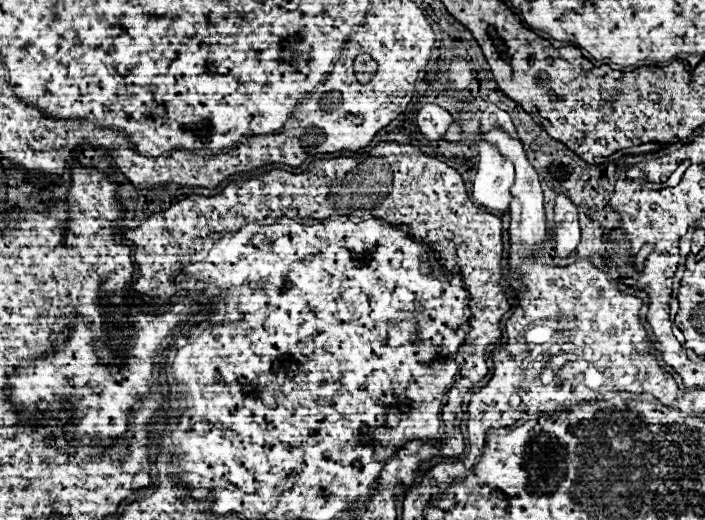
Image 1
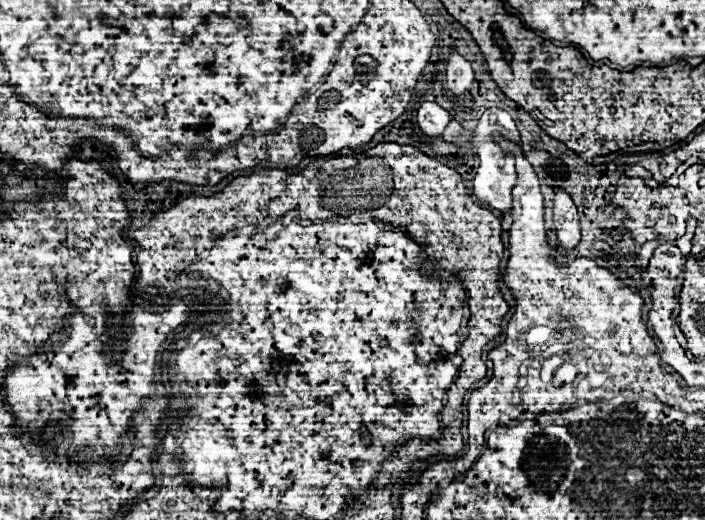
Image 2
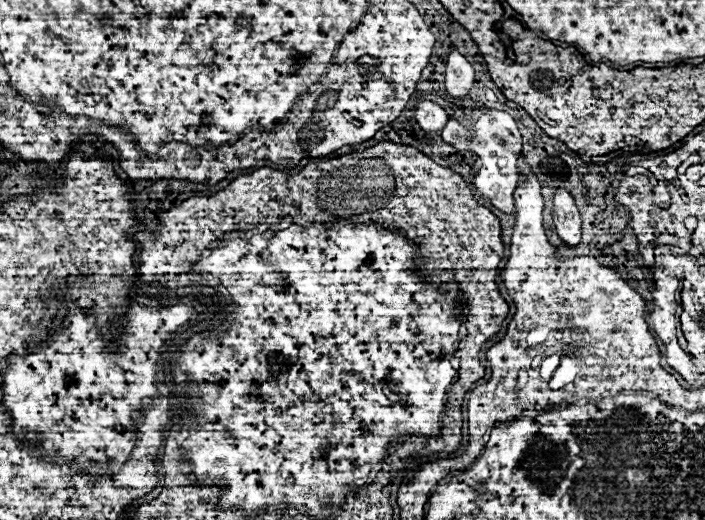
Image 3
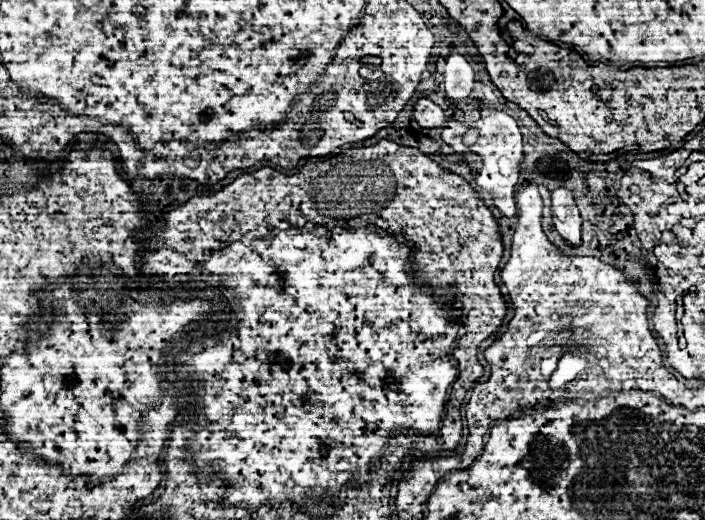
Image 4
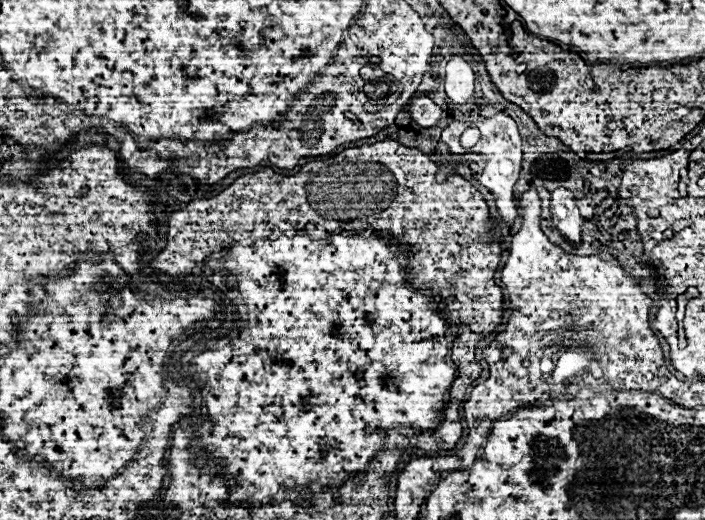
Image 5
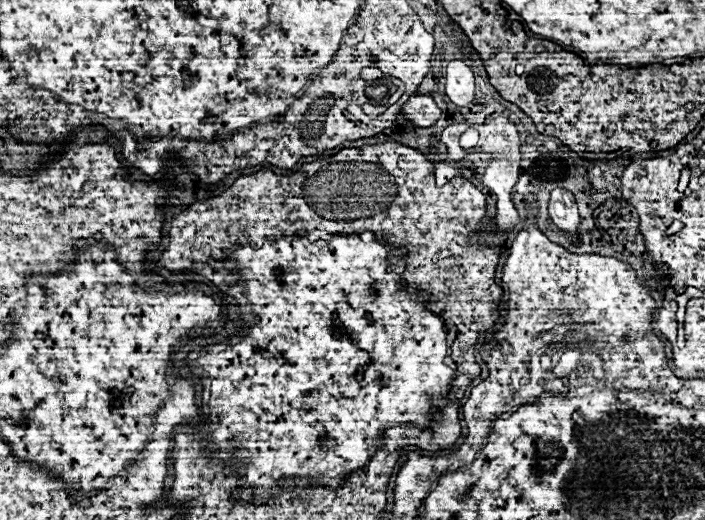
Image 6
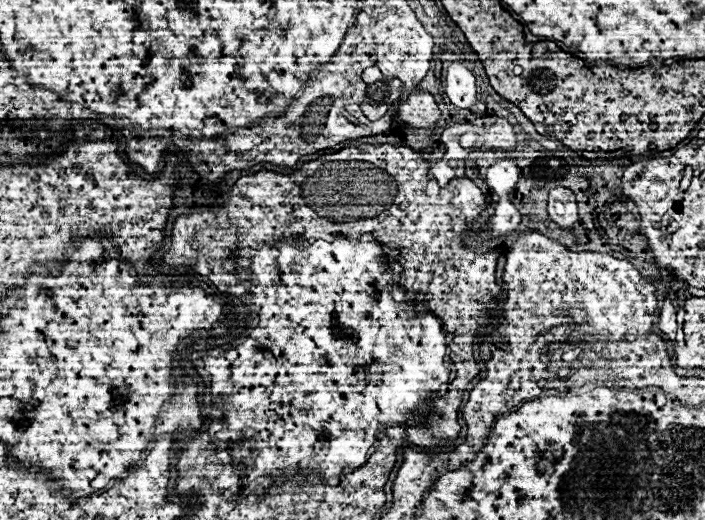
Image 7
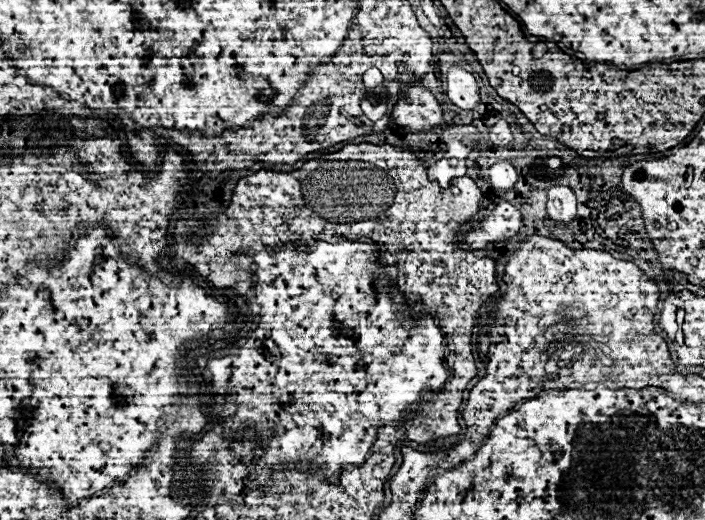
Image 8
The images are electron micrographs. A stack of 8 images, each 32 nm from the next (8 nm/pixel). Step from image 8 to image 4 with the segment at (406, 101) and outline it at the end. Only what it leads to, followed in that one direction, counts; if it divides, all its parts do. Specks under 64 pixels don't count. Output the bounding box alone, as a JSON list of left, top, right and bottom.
[412,98,444,128]

